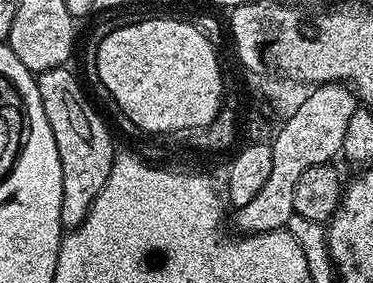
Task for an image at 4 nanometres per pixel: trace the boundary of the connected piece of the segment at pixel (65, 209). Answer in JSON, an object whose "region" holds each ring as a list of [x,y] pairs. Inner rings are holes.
{"region":[[[57,66],[48,72],[37,75],[40,100],[44,104],[44,116],[48,116],[48,124],[52,128],[52,136],[56,136],[56,148],[60,152],[60,172],[64,180],[64,196],[60,204],[60,220],[63,227],[73,228],[86,218],[90,205],[96,200],[98,193],[104,188],[108,176],[112,172],[112,164],[116,157],[114,142],[110,139],[110,130],[104,119],[98,115],[96,107],[90,103],[88,95],[82,91],[76,75],[66,66]]]}

